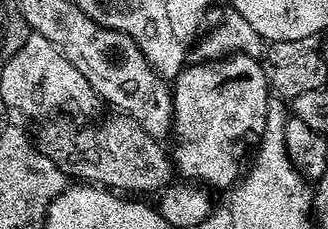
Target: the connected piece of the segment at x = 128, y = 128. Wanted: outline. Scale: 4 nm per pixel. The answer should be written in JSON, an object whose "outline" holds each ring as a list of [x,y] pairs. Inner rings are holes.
{"outline":[[[115,111],[100,123],[99,129],[78,129],[71,119],[47,119],[37,133],[37,144],[68,178],[79,183],[101,185],[112,191],[147,195],[167,188],[173,181],[173,157],[163,150],[156,134],[145,131],[132,117]]]}

